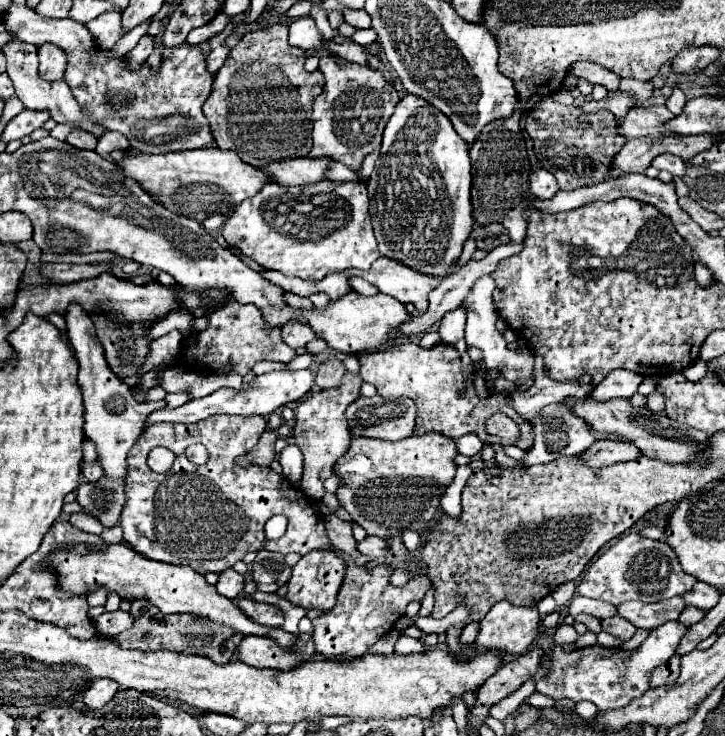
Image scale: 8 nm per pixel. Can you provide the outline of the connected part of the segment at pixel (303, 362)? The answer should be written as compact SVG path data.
M303 352L303 354L295 356L295 358L289 362L289 368L291 368L291 370L311 368L311 366L313 366L313 362L315 362L315 354L307 354L307 352Z

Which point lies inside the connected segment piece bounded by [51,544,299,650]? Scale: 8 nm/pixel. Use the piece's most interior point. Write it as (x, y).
(173, 589)

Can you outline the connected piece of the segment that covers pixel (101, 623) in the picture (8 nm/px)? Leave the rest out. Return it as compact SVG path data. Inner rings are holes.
M123 610L105 612L95 620L95 626L97 626L97 632L101 630L103 636L113 638L133 626L133 616L131 616L131 612L123 612Z

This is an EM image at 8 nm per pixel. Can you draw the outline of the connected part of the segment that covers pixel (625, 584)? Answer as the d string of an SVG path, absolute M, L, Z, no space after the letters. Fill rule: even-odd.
M623 534L619 542L599 554L595 562L587 568L577 592L587 598L599 598L613 606L621 606L629 600L661 602L689 592L695 582L695 576L689 576L681 570L681 564L667 542L649 540L639 534Z

